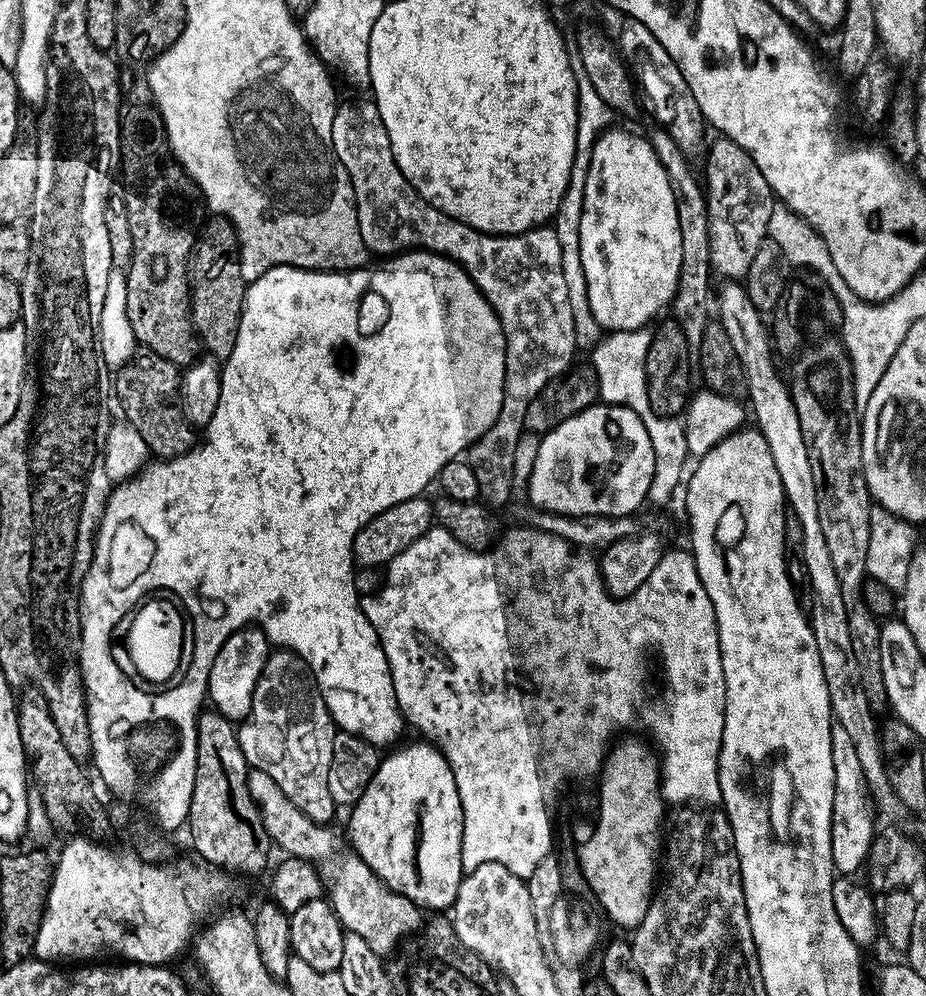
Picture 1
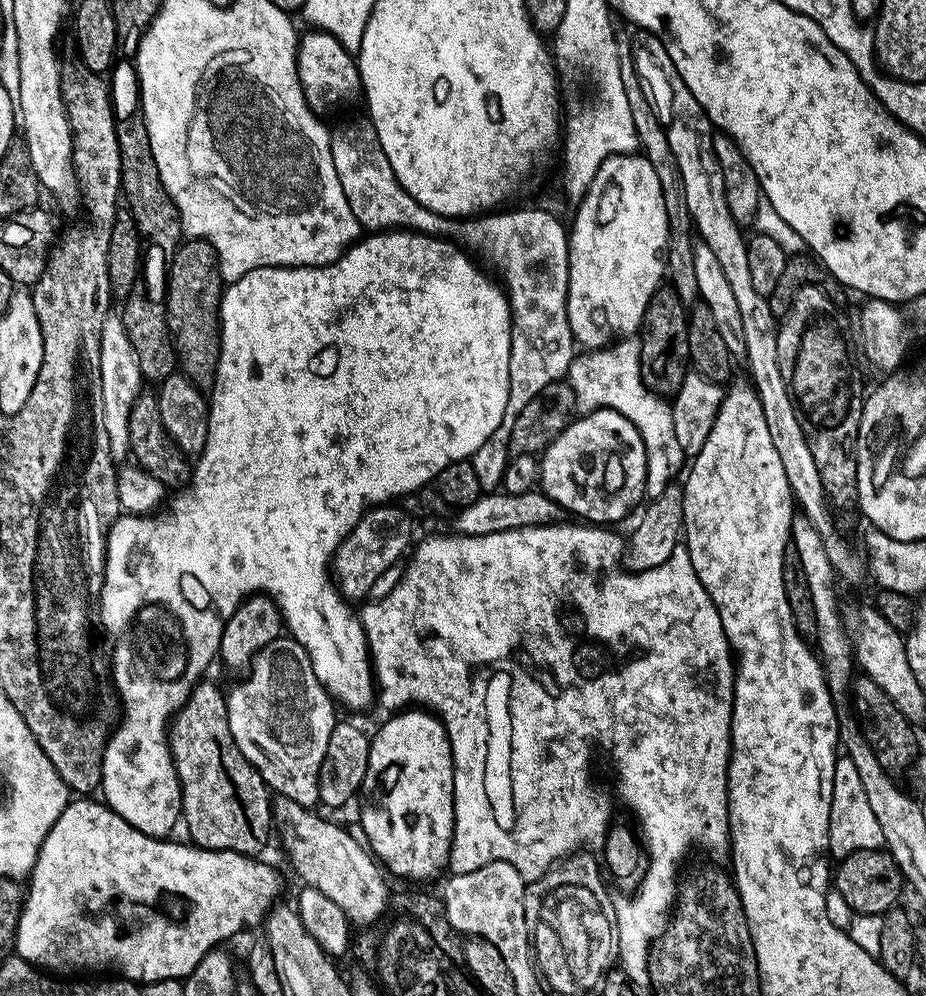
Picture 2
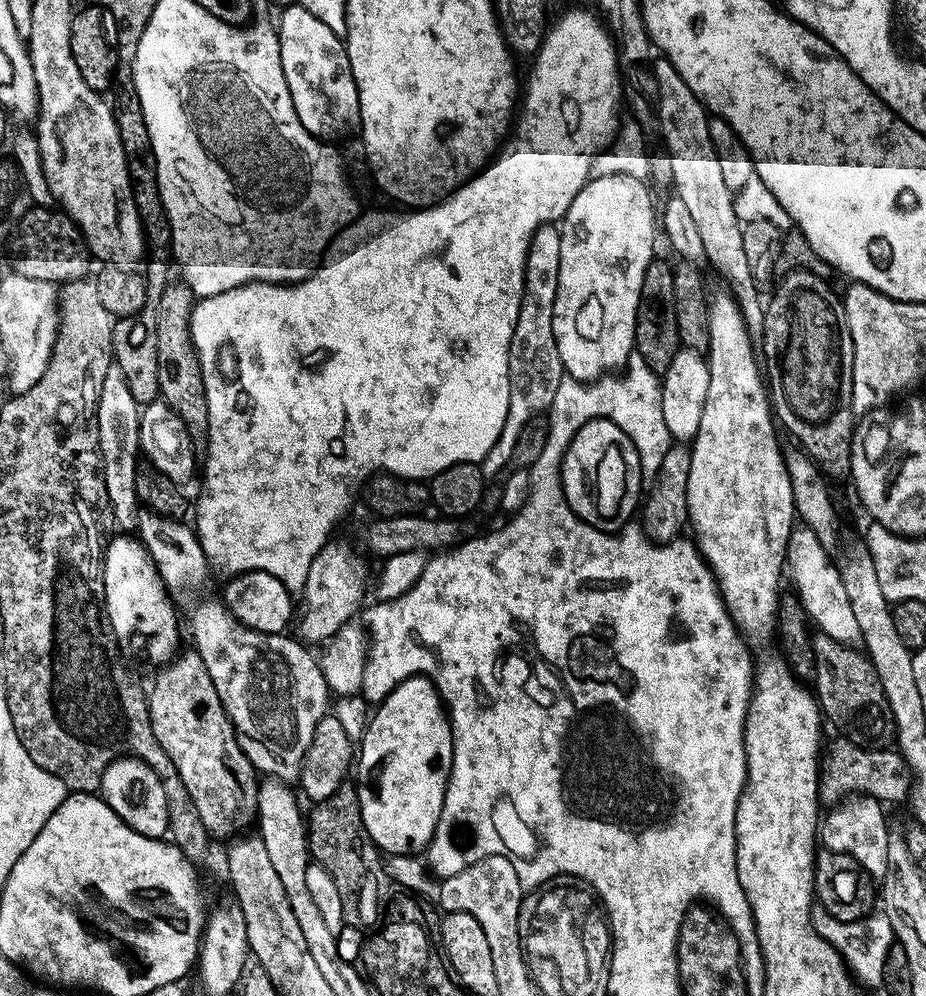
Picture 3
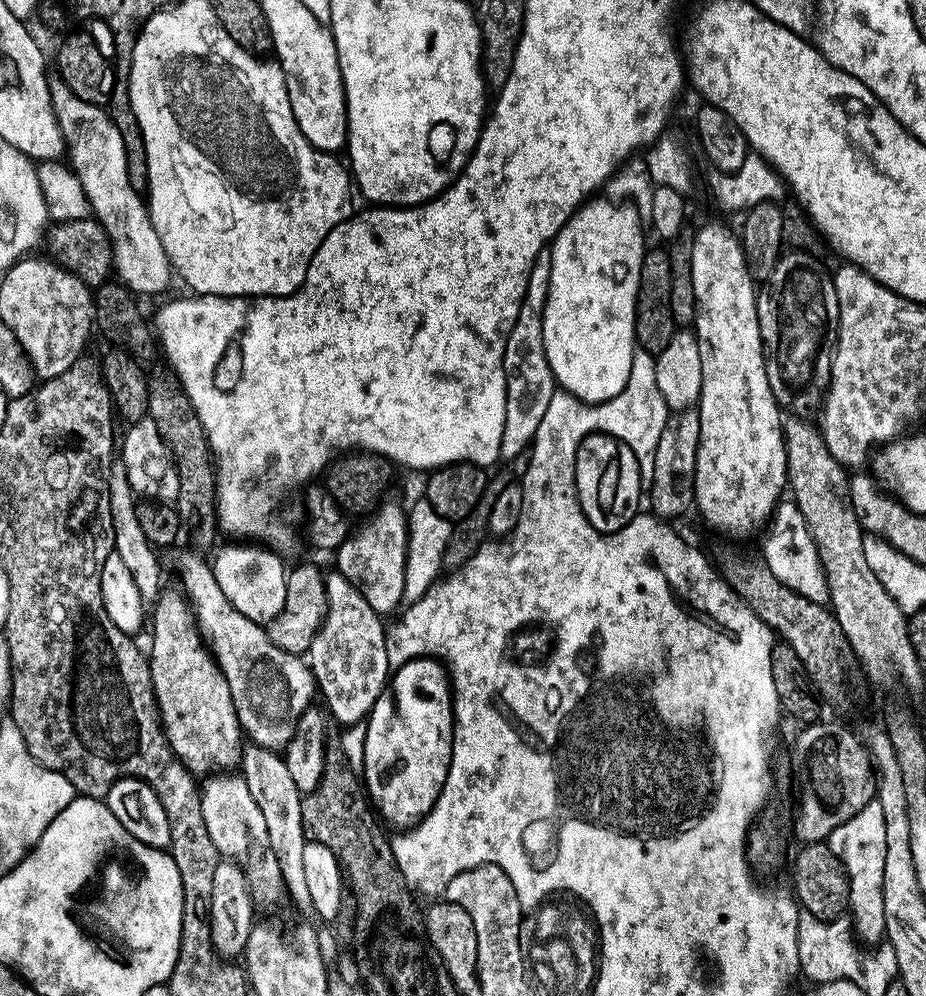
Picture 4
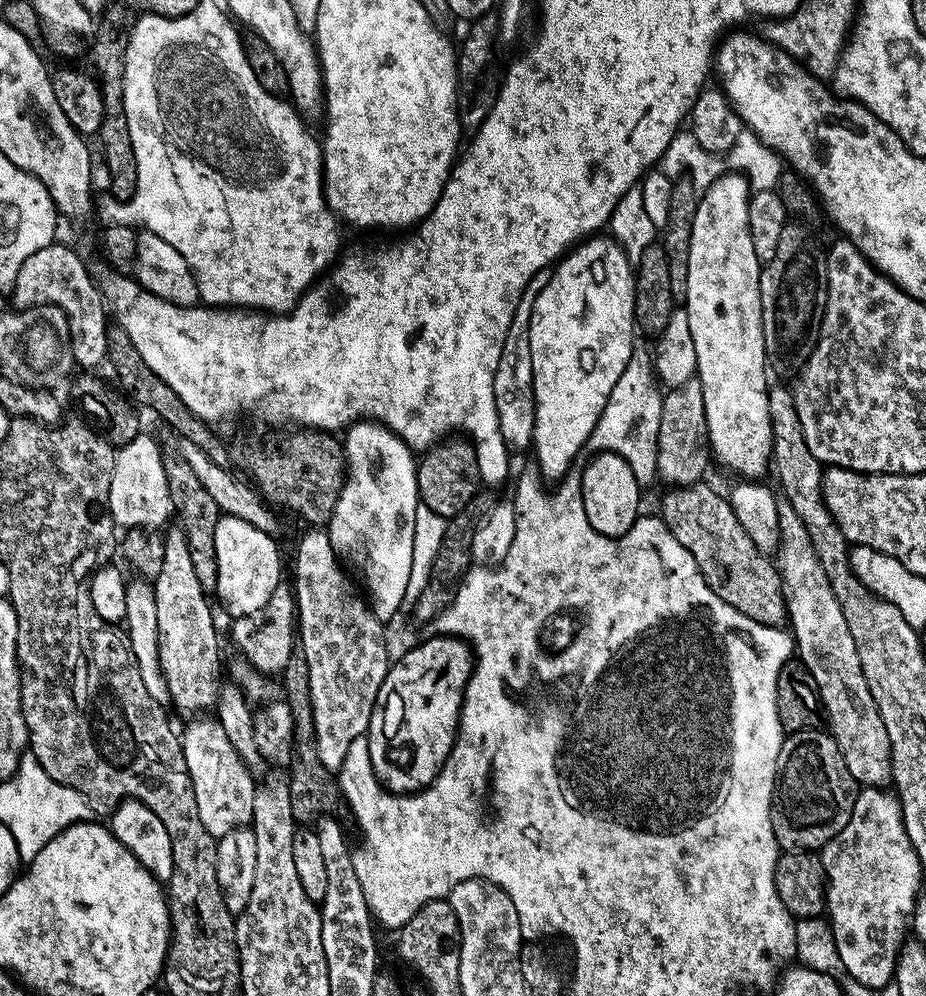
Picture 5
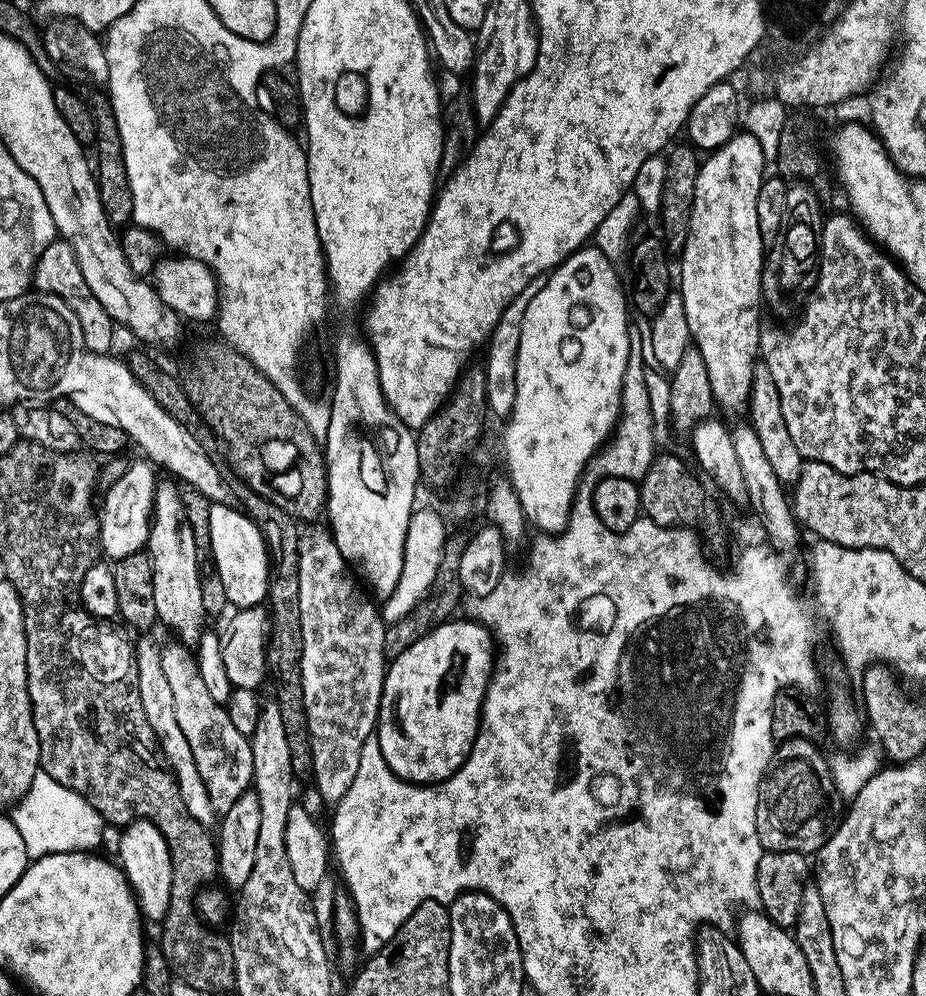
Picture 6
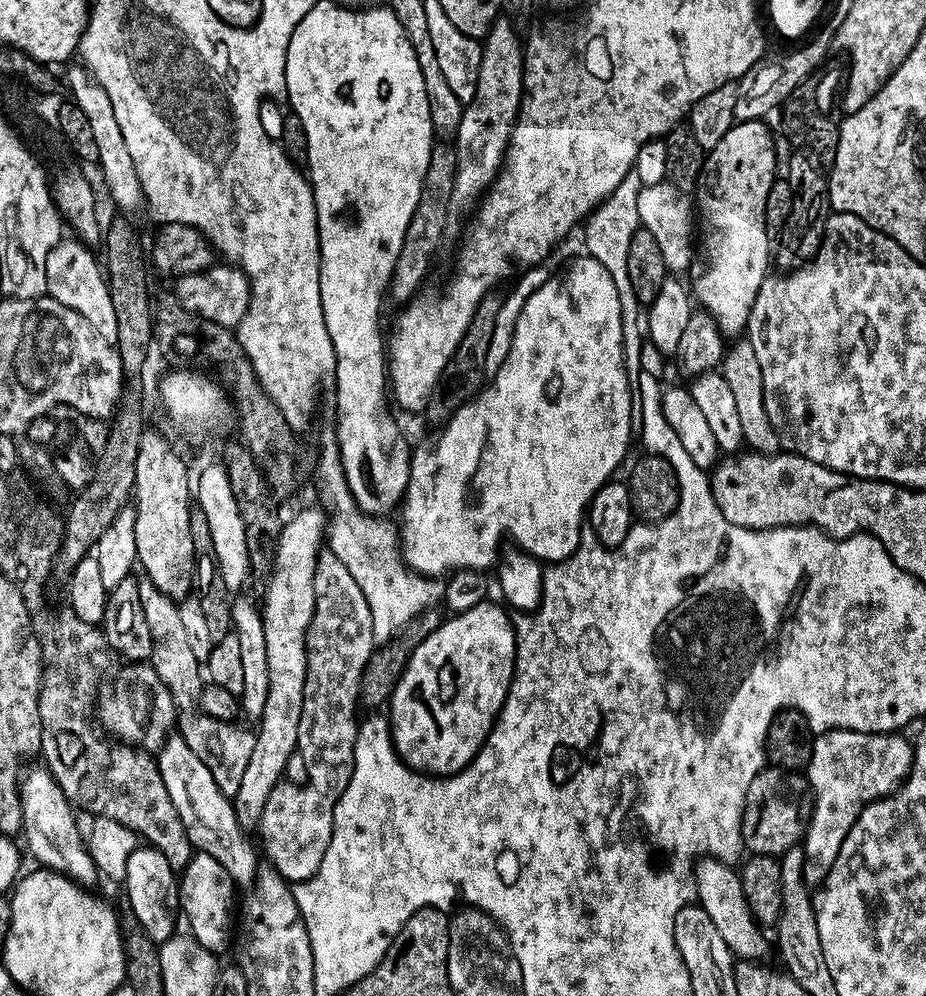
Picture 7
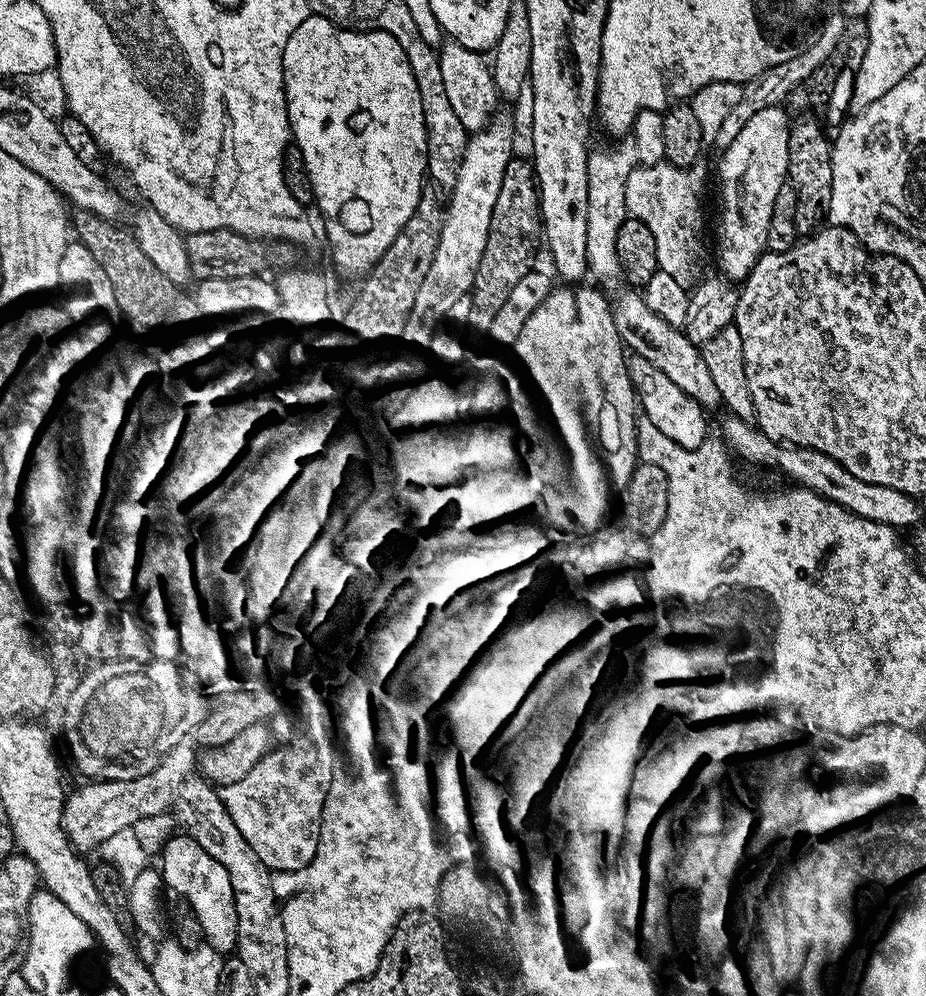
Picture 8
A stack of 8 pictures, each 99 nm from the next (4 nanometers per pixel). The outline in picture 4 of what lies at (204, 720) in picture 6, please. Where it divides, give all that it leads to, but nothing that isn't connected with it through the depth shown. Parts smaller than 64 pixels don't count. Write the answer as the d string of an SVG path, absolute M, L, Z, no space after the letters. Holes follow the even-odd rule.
M209 775L200 788L200 801L202 818L206 818L206 830L210 833L214 846L221 857L234 858L243 868L248 879L253 905L257 909L274 907L281 896L282 898L284 896L286 890L284 878L278 858L268 847L266 818L262 818L262 810L258 810L258 802L250 798L250 790L246 786L243 775Z

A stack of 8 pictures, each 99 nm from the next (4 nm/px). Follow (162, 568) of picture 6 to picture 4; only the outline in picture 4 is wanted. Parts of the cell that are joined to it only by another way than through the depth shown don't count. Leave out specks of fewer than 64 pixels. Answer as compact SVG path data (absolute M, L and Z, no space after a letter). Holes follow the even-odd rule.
M165 587L161 591L159 598L154 602L153 610L150 612L150 628L152 624L152 652L147 653L148 669L152 675L152 689L156 695L156 709L160 711L160 725L164 728L164 737L168 740L168 745L172 747L172 753L188 767L189 772L197 778L207 777L209 774L219 773L221 770L232 770L239 765L240 753L242 751L242 729L236 711L234 710L234 702L230 698L230 686L226 686L226 678L220 672L216 660L211 652L208 651L203 636L200 635L200 628L196 625L196 616L192 612L192 607L188 604L188 598L184 595L179 587Z

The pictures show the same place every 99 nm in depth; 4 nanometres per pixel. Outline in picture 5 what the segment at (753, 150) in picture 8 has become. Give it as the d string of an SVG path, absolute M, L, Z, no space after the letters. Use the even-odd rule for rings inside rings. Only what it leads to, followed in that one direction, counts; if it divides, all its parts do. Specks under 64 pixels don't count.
M725 171L708 189L702 192L698 210L694 214L692 233L690 234L690 262L686 274L686 294L682 301L683 308L690 318L690 335L694 337L694 354L698 354L696 374L702 386L702 398L706 398L706 426L708 427L708 447L711 455L724 468L737 472L740 478L760 478L764 471L769 471L772 459L772 423L770 422L770 402L768 401L768 352L764 348L764 327L762 326L762 298L760 297L760 269L762 267L758 254L754 254L754 242L750 238L750 214L748 198L750 189L748 179L738 171Z

